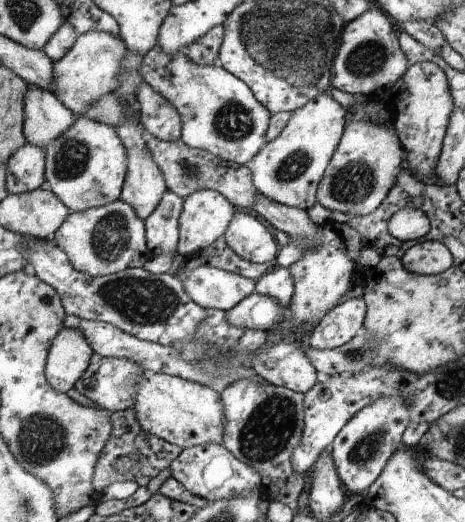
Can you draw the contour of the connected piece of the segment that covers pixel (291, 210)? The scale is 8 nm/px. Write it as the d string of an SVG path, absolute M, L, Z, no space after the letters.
M258 190L253 205L253 210L257 214L264 217L277 230L290 236L290 242L280 246L279 255L275 259L277 266L289 268L299 259L303 259L309 251L313 251L319 235L319 224L313 222L307 210L277 203Z

